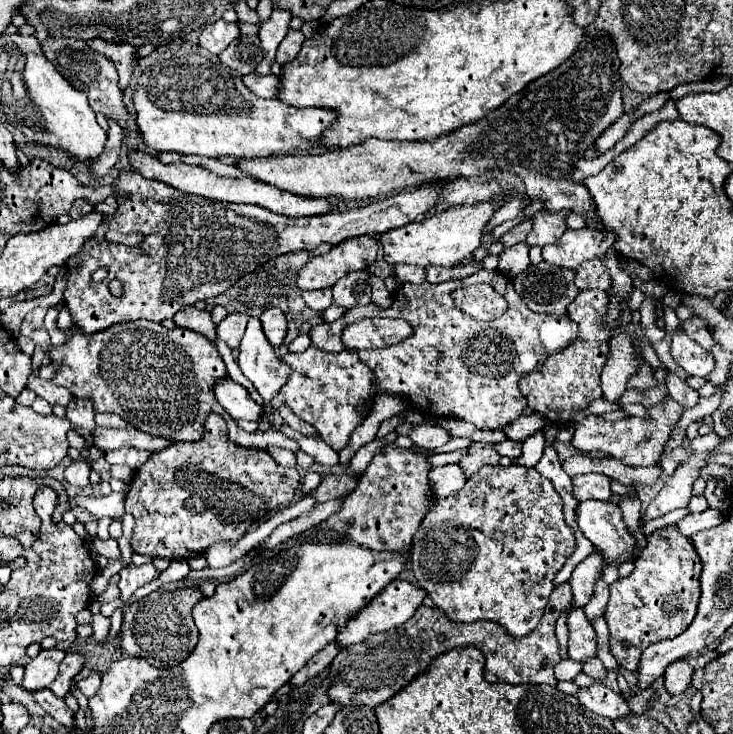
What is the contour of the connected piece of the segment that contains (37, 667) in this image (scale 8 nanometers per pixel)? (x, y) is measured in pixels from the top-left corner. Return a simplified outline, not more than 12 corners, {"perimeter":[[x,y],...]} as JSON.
{"perimeter":[[41,650],[25,666],[27,692],[49,686],[65,652]]}

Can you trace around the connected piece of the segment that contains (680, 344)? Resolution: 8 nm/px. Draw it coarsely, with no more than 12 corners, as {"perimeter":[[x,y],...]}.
{"perimeter":[[675,330],[671,356],[689,376],[709,378],[715,360],[685,330]]}

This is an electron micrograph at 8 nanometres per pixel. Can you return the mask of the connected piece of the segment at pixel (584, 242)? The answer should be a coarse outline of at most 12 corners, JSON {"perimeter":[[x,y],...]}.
{"perimeter":[[591,228],[565,230],[543,246],[543,260],[575,270],[603,258],[615,236]]}

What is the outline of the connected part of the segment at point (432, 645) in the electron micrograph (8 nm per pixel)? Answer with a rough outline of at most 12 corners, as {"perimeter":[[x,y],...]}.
{"perimeter":[[559,584],[539,626],[457,624],[419,606],[399,628],[335,656],[331,700],[379,706],[457,644],[485,656],[485,680],[555,684]]}

